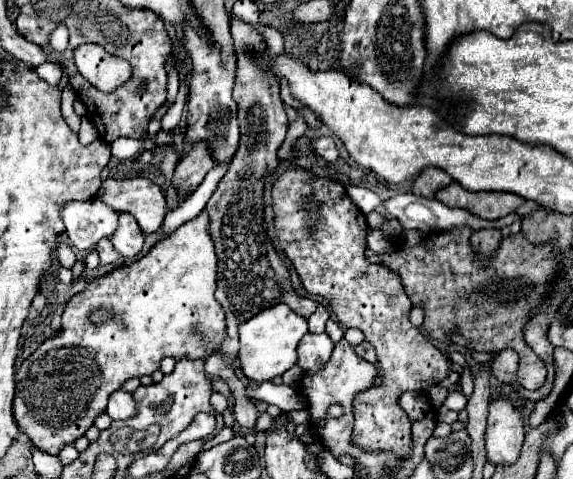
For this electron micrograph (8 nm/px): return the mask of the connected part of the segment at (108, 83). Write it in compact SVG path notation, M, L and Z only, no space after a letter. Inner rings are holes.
M81 45L73 51L79 73L101 91L113 91L131 77L131 65L117 57L111 57L99 45Z

